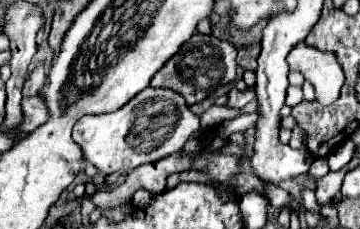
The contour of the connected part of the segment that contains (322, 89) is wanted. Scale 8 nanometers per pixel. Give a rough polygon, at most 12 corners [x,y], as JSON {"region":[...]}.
{"region":[[298,42],[288,54],[316,102],[340,96],[344,72],[332,52]]}

